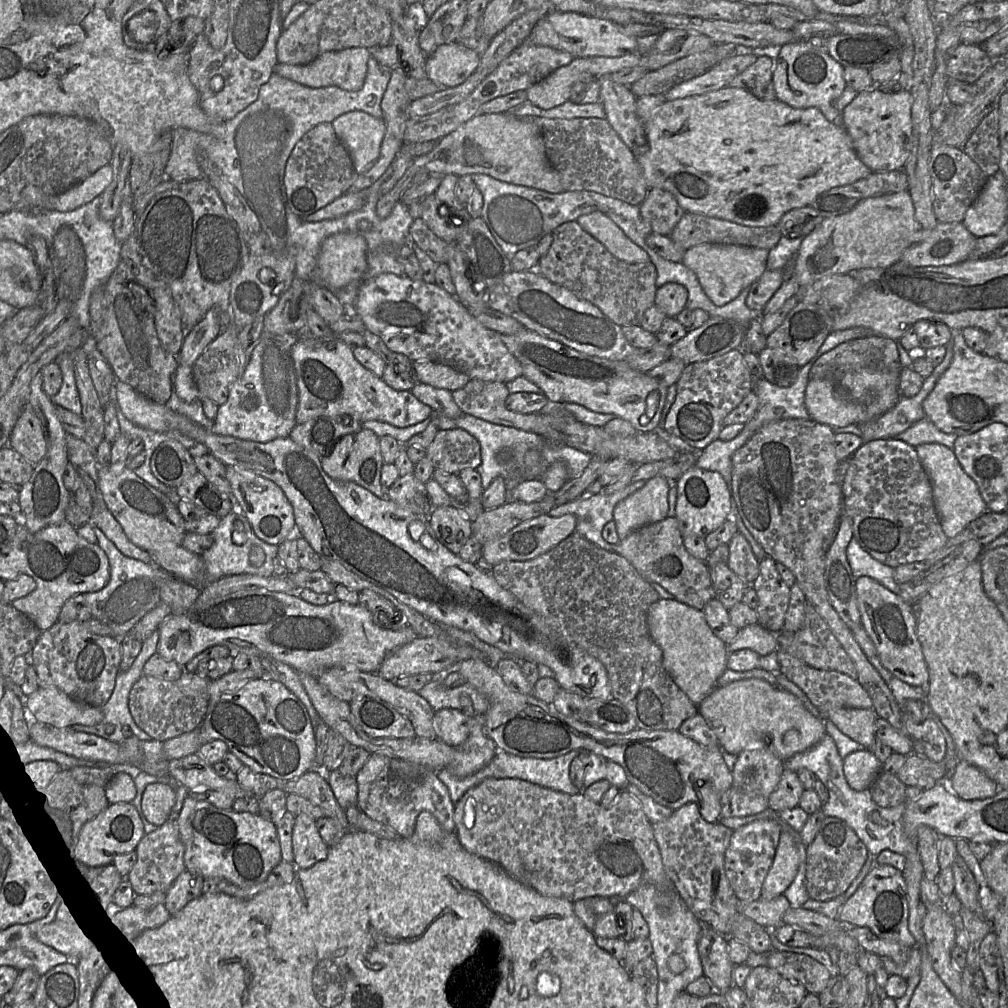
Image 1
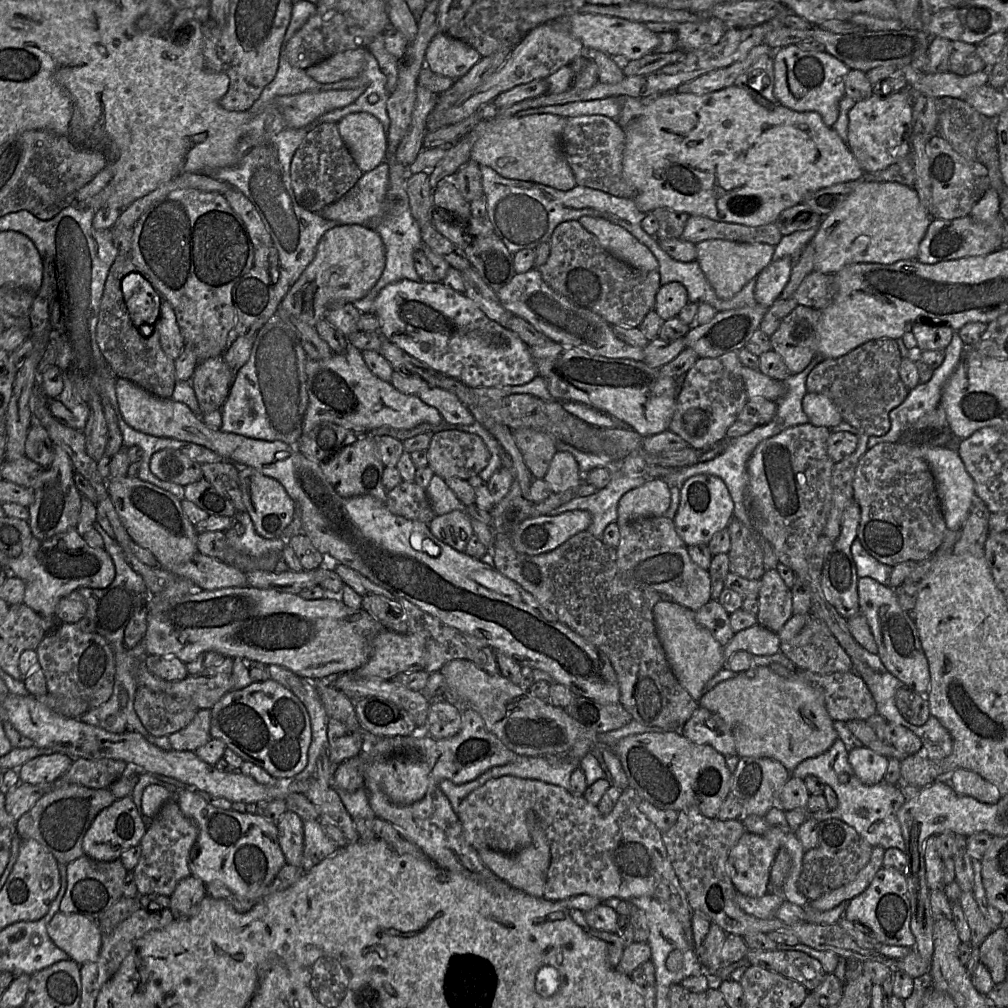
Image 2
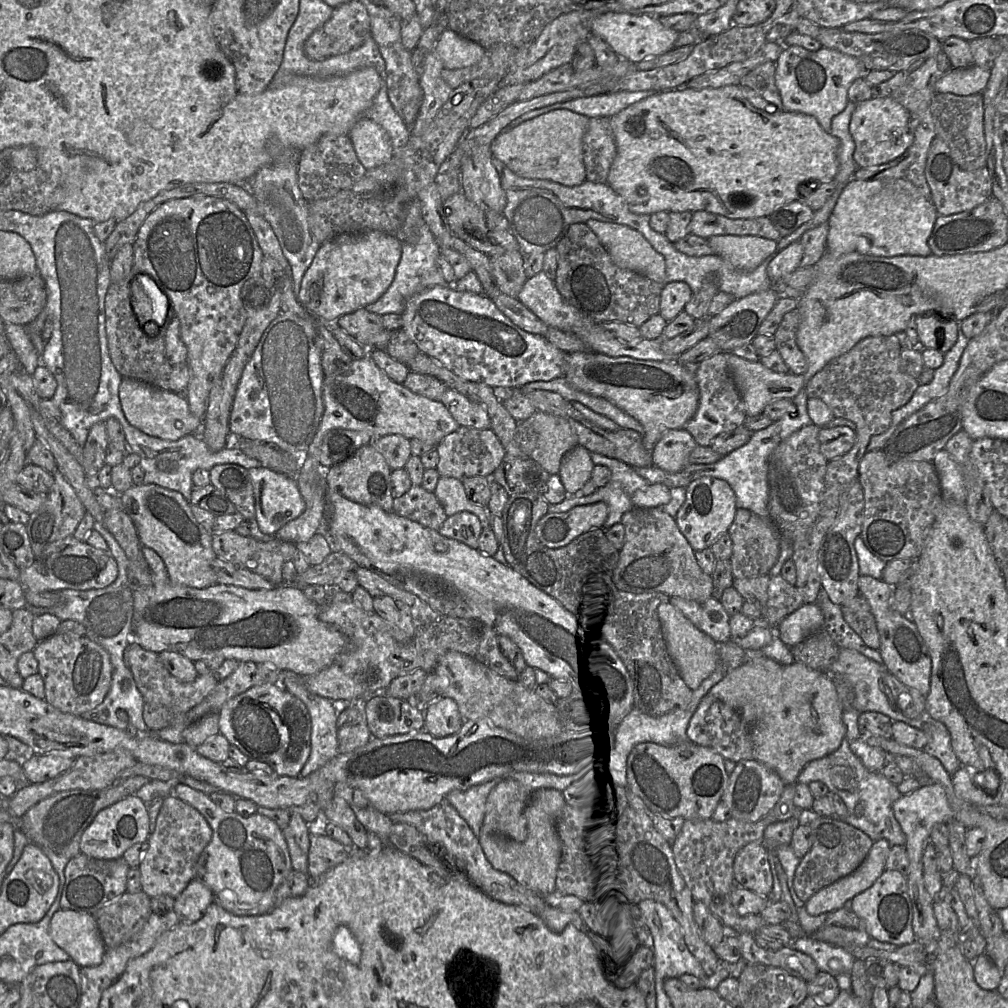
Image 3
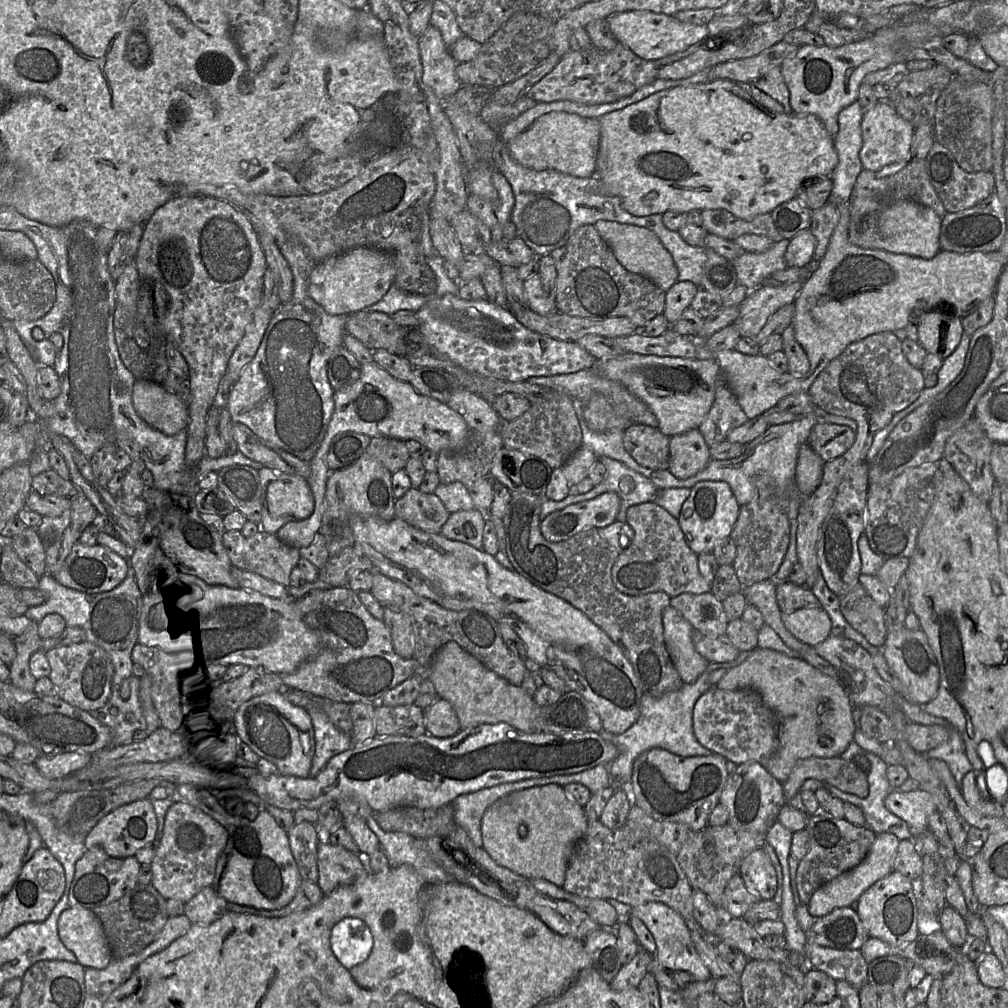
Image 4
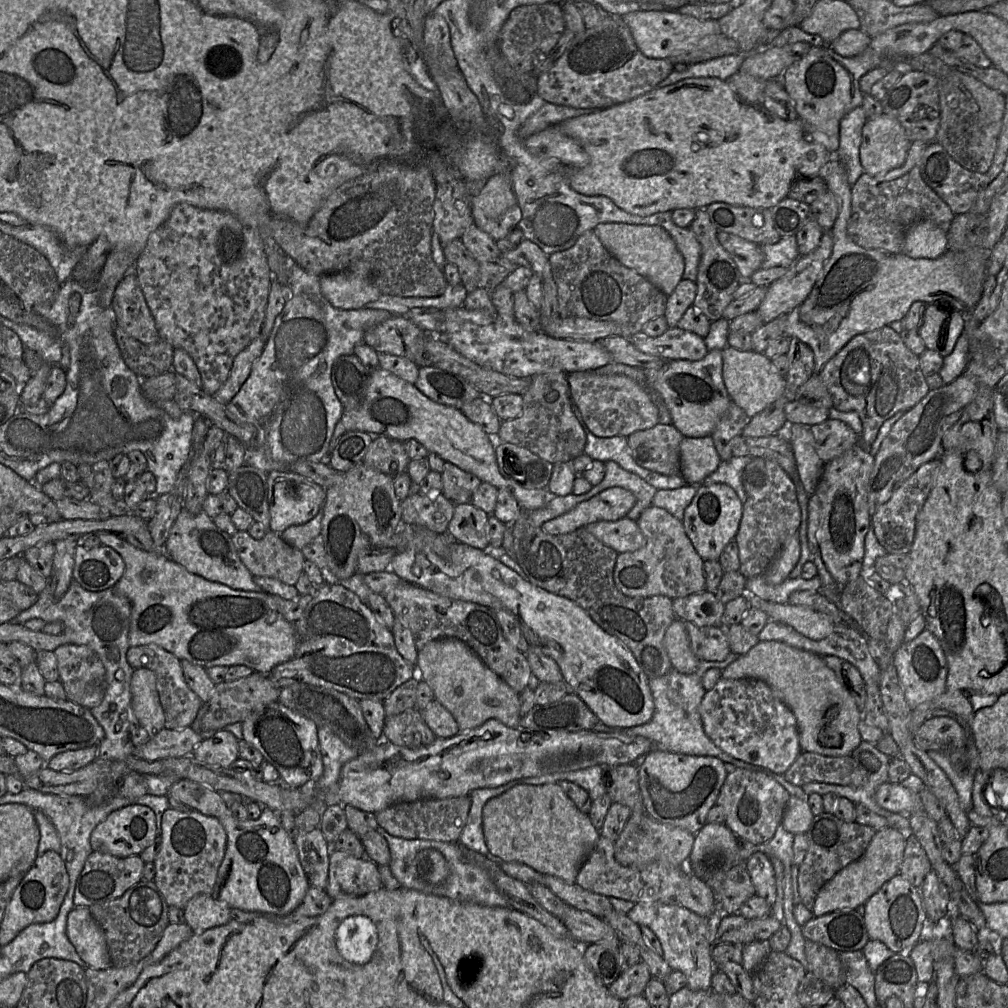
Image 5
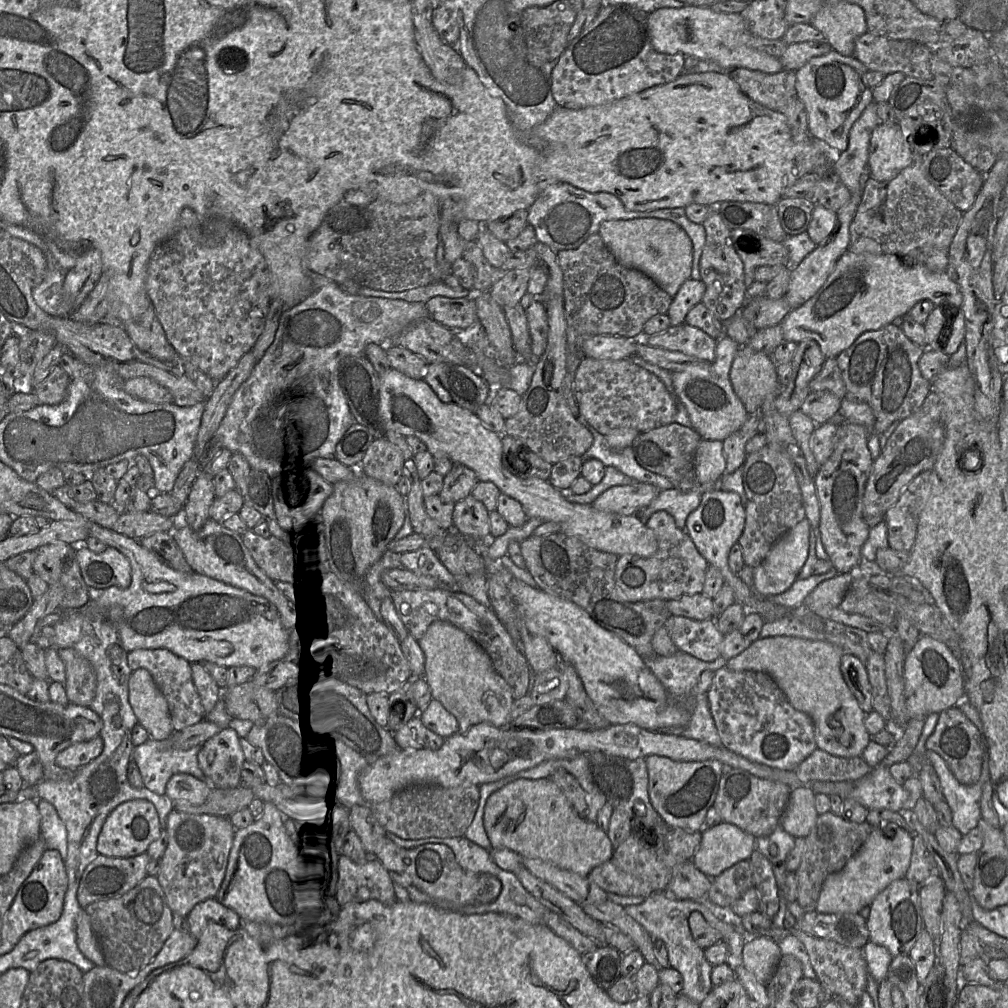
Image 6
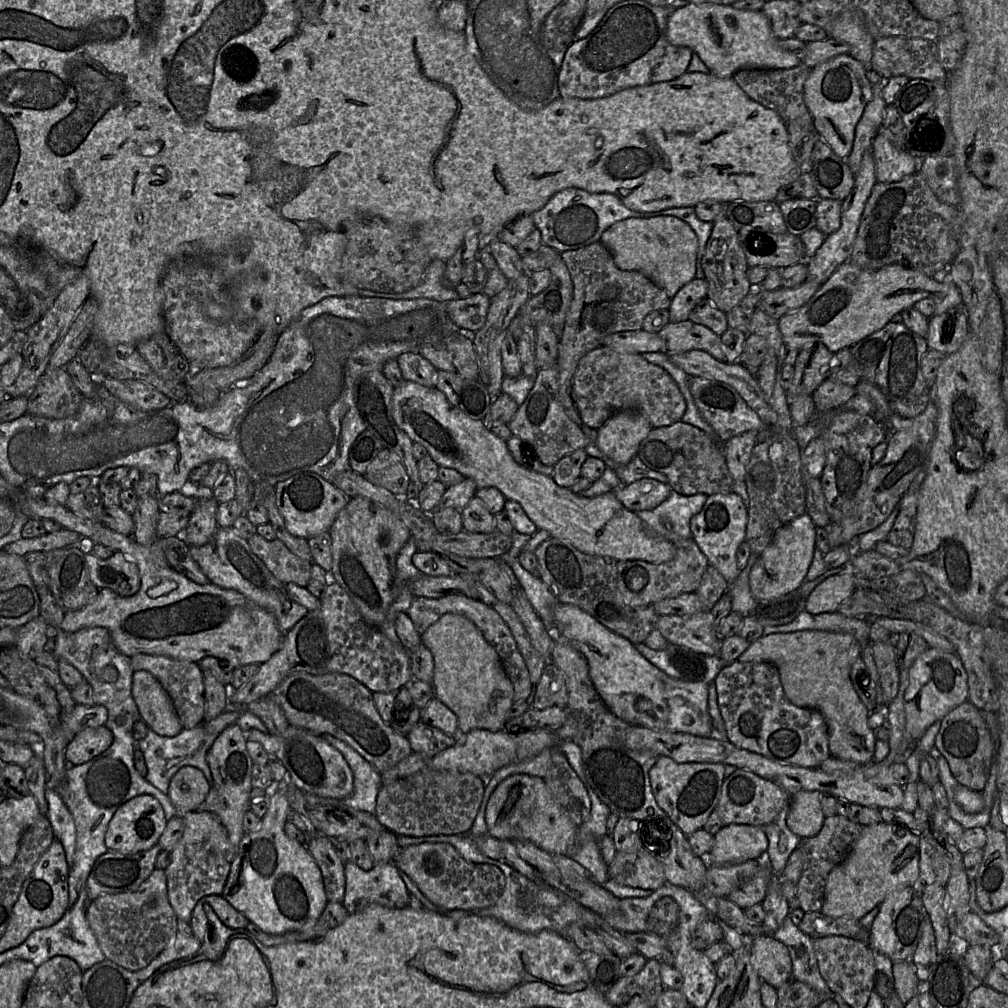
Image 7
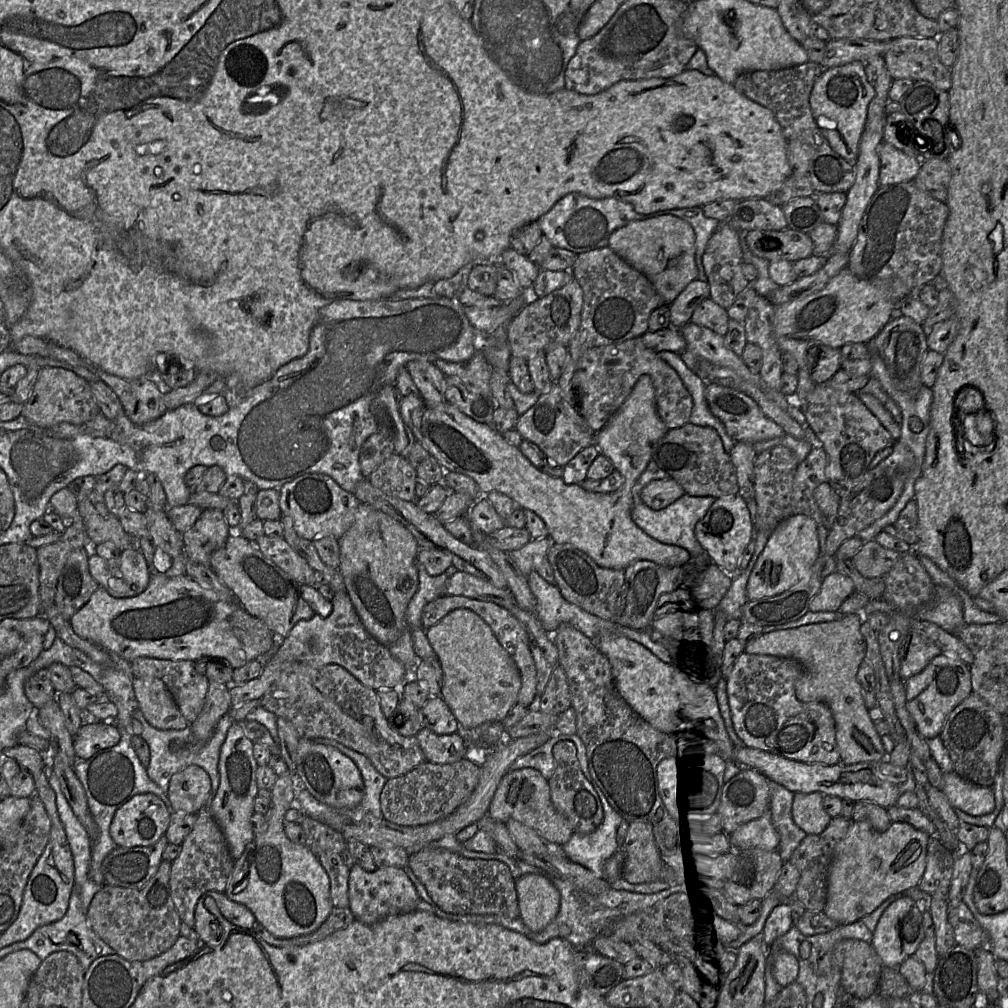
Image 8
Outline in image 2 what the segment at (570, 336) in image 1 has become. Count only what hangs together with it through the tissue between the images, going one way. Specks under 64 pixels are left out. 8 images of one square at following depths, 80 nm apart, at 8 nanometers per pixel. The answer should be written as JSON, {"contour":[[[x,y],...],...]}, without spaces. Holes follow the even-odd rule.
{"contour":[[[536,268],[522,274],[516,273],[511,281],[496,293],[505,310],[529,322],[536,330],[556,343],[608,358],[629,358],[636,361],[644,359],[644,348],[625,343],[615,335],[612,325],[601,316],[575,305],[554,291],[545,283]]]}

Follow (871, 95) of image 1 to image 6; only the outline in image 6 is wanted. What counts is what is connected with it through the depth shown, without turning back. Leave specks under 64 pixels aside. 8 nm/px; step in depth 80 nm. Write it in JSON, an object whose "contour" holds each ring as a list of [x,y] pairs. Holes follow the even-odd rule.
{"contour":[[[880,123],[875,127],[871,133],[867,162],[870,178],[891,181],[913,160],[914,153],[899,125]]]}

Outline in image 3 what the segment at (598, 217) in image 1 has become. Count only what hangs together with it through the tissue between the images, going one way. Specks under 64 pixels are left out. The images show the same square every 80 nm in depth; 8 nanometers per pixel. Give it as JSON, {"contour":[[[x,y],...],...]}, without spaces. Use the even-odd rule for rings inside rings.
{"contour":[[[589,219],[585,224],[596,234],[614,263],[665,285],[666,265],[647,239],[629,226]]]}

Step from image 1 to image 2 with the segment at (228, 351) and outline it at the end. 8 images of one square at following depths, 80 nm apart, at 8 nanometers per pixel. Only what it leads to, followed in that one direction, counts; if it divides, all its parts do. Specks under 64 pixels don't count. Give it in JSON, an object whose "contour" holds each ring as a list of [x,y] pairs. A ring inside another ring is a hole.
{"contour":[[[223,355],[197,364],[191,384],[203,414],[217,409],[221,411],[233,380],[233,372]]]}

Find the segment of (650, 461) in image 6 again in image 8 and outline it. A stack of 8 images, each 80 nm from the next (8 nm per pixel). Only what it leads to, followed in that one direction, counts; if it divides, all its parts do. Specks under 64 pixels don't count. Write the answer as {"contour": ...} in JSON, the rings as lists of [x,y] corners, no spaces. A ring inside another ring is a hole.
{"contour":[[[686,423],[669,429],[652,448],[651,461],[668,473],[684,490],[694,497],[732,497],[739,494],[737,475],[729,453],[724,449],[721,437],[710,427]]]}

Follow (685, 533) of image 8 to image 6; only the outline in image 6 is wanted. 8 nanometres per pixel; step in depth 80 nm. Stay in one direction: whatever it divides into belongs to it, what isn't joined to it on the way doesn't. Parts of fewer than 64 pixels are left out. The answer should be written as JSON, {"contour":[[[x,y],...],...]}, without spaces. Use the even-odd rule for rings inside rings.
{"contour":[[[677,489],[660,491],[650,505],[636,513],[638,519],[645,525],[649,518],[658,511],[665,511],[673,517],[676,526],[685,530],[686,520],[701,502],[703,493],[684,493]]]}

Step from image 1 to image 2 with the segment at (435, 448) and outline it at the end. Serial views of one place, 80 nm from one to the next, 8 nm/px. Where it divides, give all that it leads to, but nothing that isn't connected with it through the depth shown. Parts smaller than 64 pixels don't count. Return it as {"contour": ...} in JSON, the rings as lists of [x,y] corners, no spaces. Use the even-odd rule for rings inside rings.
{"contour":[[[460,430],[434,433],[428,447],[428,466],[442,478],[468,480],[489,463],[490,454],[480,436]]]}

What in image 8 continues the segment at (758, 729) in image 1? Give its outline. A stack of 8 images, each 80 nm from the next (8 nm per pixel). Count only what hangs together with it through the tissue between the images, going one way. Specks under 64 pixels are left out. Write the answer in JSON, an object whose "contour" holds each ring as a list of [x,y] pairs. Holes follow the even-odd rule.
{"contour":[[[862,613],[843,615],[831,622],[808,624],[793,629],[763,634],[745,645],[744,651],[754,655],[790,658],[799,662],[803,672],[795,683],[795,695],[801,702],[822,702],[831,710],[835,721],[836,744],[840,763],[881,763],[887,755],[865,706],[856,675],[864,660],[866,643],[860,627]]]}

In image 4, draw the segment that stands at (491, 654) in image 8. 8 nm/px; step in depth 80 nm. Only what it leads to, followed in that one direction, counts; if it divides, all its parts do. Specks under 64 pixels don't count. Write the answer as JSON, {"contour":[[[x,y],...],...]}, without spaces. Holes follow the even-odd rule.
{"contour":[[[449,641],[433,657],[430,665],[423,671],[436,690],[439,698],[447,700],[453,707],[462,729],[482,724],[506,723],[525,733],[539,732],[539,715],[541,707],[521,686],[515,686],[488,669],[477,658],[465,651],[459,644]]]}

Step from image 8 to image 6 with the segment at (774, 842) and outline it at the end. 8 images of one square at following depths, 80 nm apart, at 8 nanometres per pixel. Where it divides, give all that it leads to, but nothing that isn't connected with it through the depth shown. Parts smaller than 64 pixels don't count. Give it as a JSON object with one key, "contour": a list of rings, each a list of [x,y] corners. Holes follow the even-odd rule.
{"contour":[[[721,822],[704,830],[692,863],[711,879],[736,863],[749,860],[756,849],[756,838],[739,827]]]}

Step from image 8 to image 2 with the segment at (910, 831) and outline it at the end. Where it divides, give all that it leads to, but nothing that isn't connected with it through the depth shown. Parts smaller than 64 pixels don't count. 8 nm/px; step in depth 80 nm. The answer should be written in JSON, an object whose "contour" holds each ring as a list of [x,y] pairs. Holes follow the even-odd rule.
{"contour":[[[873,847],[869,862],[853,881],[808,903],[818,911],[828,911],[840,904],[846,904],[870,885],[878,870],[883,867],[884,853],[885,849],[883,847]]]}

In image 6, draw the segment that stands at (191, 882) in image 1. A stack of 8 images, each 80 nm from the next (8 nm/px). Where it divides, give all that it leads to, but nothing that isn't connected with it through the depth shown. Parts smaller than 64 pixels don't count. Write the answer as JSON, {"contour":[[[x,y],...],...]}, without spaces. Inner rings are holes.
{"contour":[[[215,898],[206,899],[196,904],[186,917],[189,932],[198,939],[210,922],[223,925],[230,930],[240,927],[241,918],[230,908],[222,905]]]}

